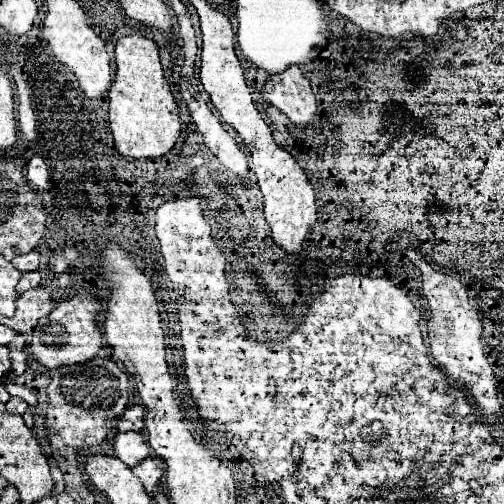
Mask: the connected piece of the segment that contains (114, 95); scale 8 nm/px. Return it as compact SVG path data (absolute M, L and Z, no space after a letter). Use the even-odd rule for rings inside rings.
M126 35L126 37L118 39L118 43L116 43L116 77L114 77L114 83L110 87L110 95L108 97L110 97L110 129L112 129L112 135L114 135L114 145L116 147L124 147L128 159L156 159L156 157L162 157L164 153L168 153L174 147L182 125L180 125L180 117L178 117L178 107L176 107L174 95L170 93L168 81L164 79L164 71L162 71L160 57L158 57L158 45L152 39L142 37L142 35Z

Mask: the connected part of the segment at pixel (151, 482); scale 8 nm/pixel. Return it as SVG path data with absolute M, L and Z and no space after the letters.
M148 457L148 459L140 461L136 467L132 467L132 471L134 471L134 475L140 477L142 485L146 487L146 491L152 493L154 485L158 483L158 479L160 479L162 473L164 473L164 463L162 463L162 459L158 459L158 457Z

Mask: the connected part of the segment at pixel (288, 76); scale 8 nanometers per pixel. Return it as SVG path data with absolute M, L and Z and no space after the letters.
M296 65L272 75L264 85L264 95L266 101L278 107L296 127L306 127L316 117L318 101L308 79Z

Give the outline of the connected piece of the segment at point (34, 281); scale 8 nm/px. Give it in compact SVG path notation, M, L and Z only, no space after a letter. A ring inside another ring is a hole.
M32 271L32 273L24 273L16 285L16 293L22 295L24 291L30 291L30 289L36 289L40 285L40 273L38 271Z

